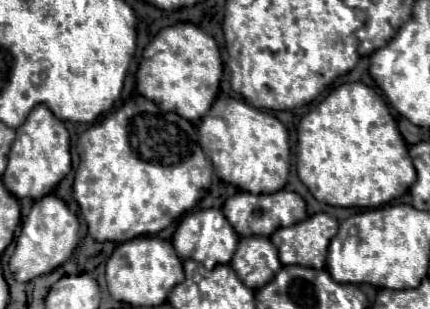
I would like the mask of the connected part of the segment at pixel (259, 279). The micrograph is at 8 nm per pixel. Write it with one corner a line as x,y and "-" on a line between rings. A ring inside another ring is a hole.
266,236
240,238
230,266
234,268
238,278
252,290
260,290
282,268
278,250

